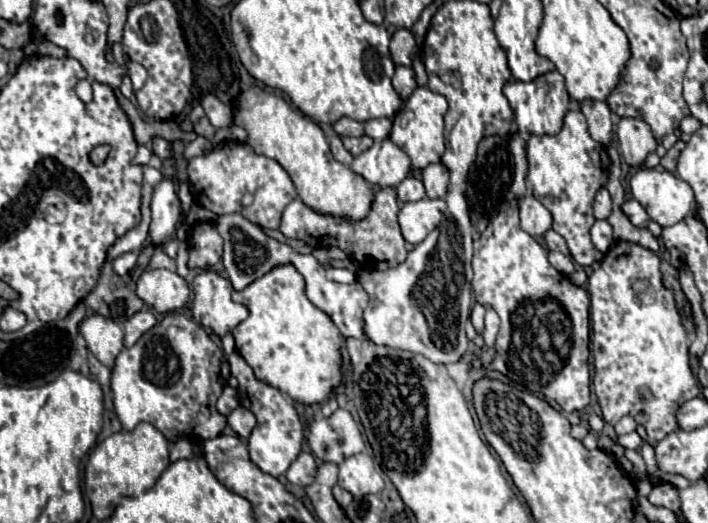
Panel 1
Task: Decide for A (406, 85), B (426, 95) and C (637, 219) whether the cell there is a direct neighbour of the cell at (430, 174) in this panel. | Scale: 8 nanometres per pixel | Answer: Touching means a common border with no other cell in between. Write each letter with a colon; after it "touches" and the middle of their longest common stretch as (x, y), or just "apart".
A: apart
B: touches (431, 164)
C: apart

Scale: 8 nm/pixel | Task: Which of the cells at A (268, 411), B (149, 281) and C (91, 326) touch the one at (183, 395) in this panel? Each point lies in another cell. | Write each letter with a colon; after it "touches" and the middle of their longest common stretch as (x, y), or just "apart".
A: touches (228, 366)
B: touches (171, 312)
C: touches (116, 357)

